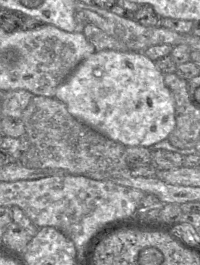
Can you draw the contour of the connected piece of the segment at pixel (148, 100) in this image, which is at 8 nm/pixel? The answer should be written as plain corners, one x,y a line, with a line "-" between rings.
95,51
85,58
56,89
55,98
63,102
68,112
85,125
125,147
151,147
168,139
174,130
175,100
165,85
164,74
155,62
143,52
136,51

